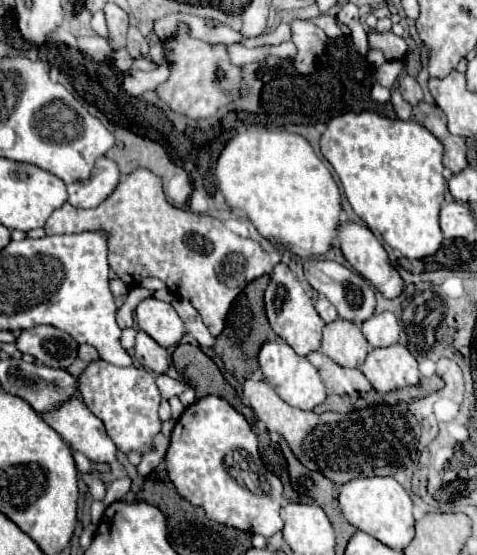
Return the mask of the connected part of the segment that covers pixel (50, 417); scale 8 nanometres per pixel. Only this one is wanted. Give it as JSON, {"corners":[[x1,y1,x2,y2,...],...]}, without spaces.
{"corners":[[73,395,69,399,65,399,57,409,47,411,43,417,67,443,73,451,83,453,89,461,93,463,113,463,117,459,117,447,115,443,109,439,109,435,105,433,105,427,101,423,101,419,97,419,87,405,81,401,79,395]]}

